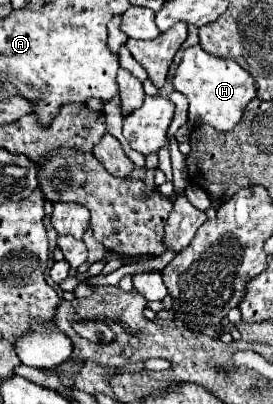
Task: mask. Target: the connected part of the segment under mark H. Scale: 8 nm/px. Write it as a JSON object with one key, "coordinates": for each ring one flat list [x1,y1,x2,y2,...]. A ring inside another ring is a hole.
{"coordinates":[[199,45,185,49,181,63,173,77,173,89,183,93,189,101,189,123,207,123,219,131,229,131,241,121,245,105,255,99,253,77,235,61,213,57,199,49]]}

